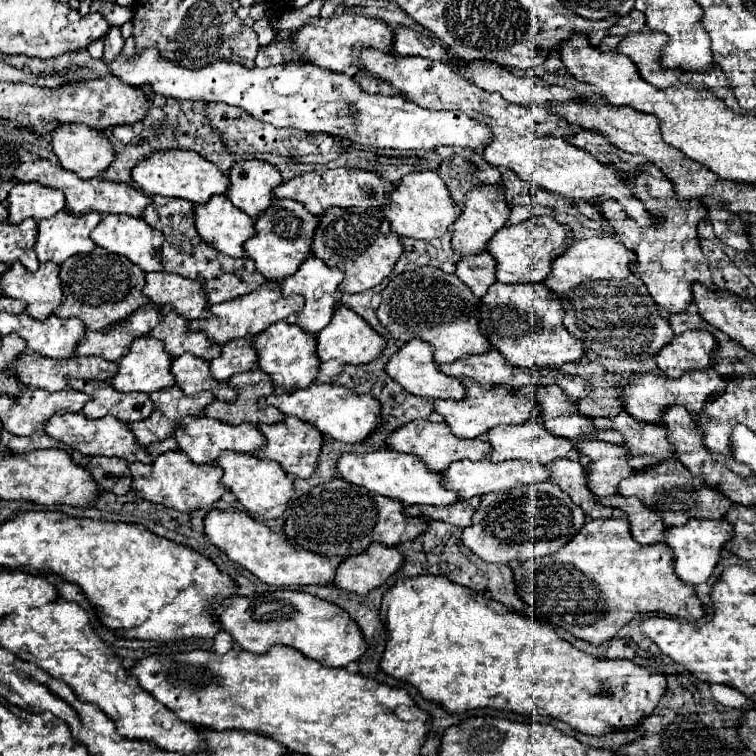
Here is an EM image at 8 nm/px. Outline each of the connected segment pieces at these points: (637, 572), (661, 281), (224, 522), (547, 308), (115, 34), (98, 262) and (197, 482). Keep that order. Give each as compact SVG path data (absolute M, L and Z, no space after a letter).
M626 518L620 520L586 520L582 532L570 540L570 544L562 546L556 554L542 556L522 566L514 568L516 590L518 596L530 606L530 616L542 624L552 628L566 630L580 640L586 640L594 646L600 646L612 640L622 626L634 620L638 614L646 612L662 612L678 620L700 620L706 612L702 608L700 598L694 592L694 586L678 580L674 572L674 556L664 542L642 546L630 534L630 524Z
M650 164L642 174L626 176L622 178L628 182L630 190L646 204L646 208L654 217L662 217L662 224L658 228L638 228L636 223L623 212L623 219L614 221L609 219L609 225L622 238L622 242L636 252L638 262L632 264L634 276L638 276L654 302L664 308L668 314L680 314L686 312L690 302L694 300L692 296L692 284L700 282L706 288L714 290L712 274L708 268L708 260L704 258L698 238L696 238L696 226L700 218L706 216L706 206L696 200L696 206L692 200L676 200L673 198L673 185L665 174Z
M230 508L226 512L212 510L204 522L206 536L212 544L216 544L230 560L250 570L266 584L274 586L308 586L308 584L332 584L338 562L342 556L318 556L316 552L306 552L292 544L284 534L272 532L264 522L254 520L246 512L238 508Z
M496 282L480 300L480 330L488 336L494 350L498 350L514 366L560 368L566 362L584 358L582 340L574 338L562 324L564 308L558 296L544 284L502 284Z
M112 26L104 40L104 58L102 60L112 60L114 56L118 56L118 52L122 52L122 48L124 48L124 40L120 36L120 28Z
M96 248L92 254L68 258L60 268L60 278L66 300L56 310L56 316L76 316L86 324L86 330L108 328L146 306L146 298L142 296L142 288L146 286L144 272L136 264L130 264L128 258L106 252L104 248Z
M166 452L160 454L154 464L140 464L134 462L130 464L134 482L132 490L140 496L146 498L148 502L162 504L166 508L174 508L178 512L194 512L204 506L212 506L222 498L226 488L222 486L222 468L214 464L194 464L184 452Z

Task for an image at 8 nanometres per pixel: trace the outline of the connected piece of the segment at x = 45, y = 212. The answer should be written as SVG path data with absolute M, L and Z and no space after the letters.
M16 184L8 194L8 222L20 224L26 218L44 220L64 210L64 194L60 190L50 190L42 184Z

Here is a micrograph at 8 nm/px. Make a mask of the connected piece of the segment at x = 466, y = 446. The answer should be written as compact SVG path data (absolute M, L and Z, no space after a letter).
M430 420L408 422L406 426L402 426L400 430L396 430L388 438L388 448L420 456L428 464L428 468L434 470L434 472L446 472L446 468L452 462L458 462L458 460L464 460L464 458L468 458L468 460L484 460L490 454L490 442L488 440L480 440L480 438L460 440L460 438L456 438L452 434L452 430L450 430L450 426L446 422L432 424Z

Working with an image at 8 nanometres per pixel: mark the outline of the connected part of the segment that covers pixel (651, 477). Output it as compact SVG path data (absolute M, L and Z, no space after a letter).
M680 460L662 462L654 468L636 472L634 476L620 482L620 494L636 496L648 508L654 508L656 512L660 512L666 526L682 526L686 524L686 520L692 520L692 518L718 520L718 518L724 518L728 508L734 506L734 502L730 502L728 496L722 496L722 492L710 488L706 482L696 480Z

